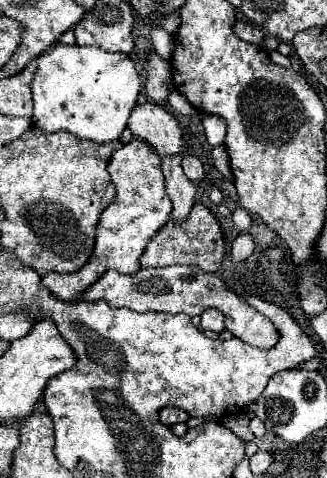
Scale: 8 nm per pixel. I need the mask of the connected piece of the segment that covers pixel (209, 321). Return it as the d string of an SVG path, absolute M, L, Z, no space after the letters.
M207 309L207 311L201 315L201 329L209 329L209 331L215 331L215 333L221 333L221 331L223 331L221 311L217 311L217 309Z

